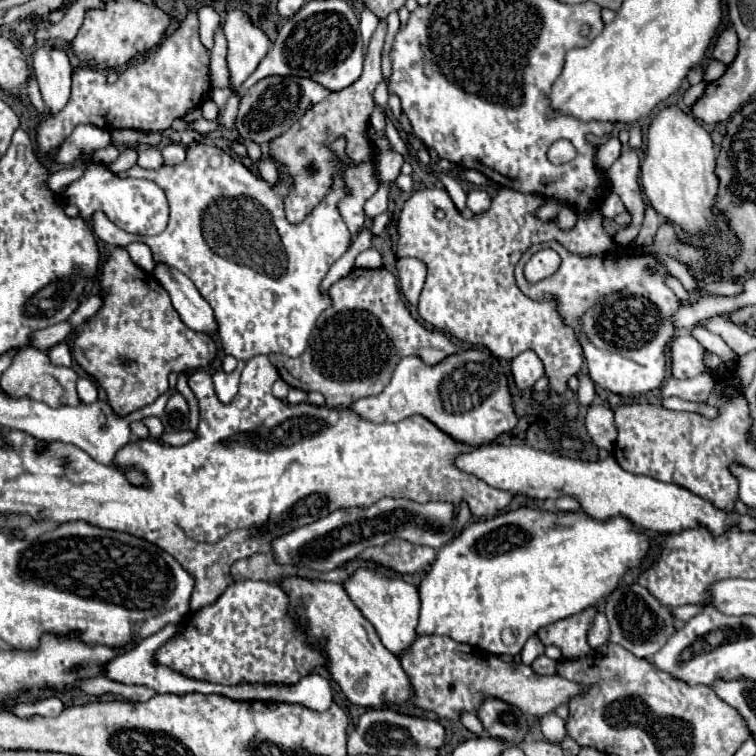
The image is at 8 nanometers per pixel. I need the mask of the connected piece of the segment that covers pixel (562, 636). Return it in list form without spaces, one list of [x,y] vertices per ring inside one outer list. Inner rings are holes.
[[[583,609],[571,617],[565,617],[563,621],[555,621],[539,629],[537,635],[545,645],[557,645],[563,651],[565,659],[583,657],[587,653],[593,653],[587,643],[587,629],[591,625],[593,615],[595,609]]]

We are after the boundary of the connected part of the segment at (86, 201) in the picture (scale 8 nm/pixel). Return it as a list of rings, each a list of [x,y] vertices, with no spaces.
[[[85,163],[81,179],[65,187],[63,199],[65,203],[71,203],[79,209],[79,217],[83,221],[91,221],[93,215],[101,211],[117,227],[135,235],[159,235],[169,221],[169,205],[165,193],[153,181],[119,177],[103,163]]]

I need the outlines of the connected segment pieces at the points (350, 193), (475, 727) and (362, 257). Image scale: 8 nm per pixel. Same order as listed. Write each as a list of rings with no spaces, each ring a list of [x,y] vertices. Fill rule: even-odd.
[[[379,19],[379,25],[369,39],[365,67],[359,81],[349,85],[347,89],[329,93],[323,101],[313,105],[299,121],[295,121],[283,135],[275,137],[269,143],[267,157],[277,165],[279,171],[287,171],[291,177],[291,189],[285,197],[285,213],[291,223],[303,221],[333,189],[335,177],[341,177],[347,195],[339,201],[339,213],[349,227],[351,235],[355,237],[359,229],[365,225],[365,211],[363,205],[379,187],[375,177],[375,163],[373,163],[373,143],[369,139],[369,117],[373,111],[373,91],[381,83],[381,53],[387,35],[387,21]],[[345,137],[345,153],[353,161],[353,167],[343,163],[337,153],[331,151],[331,143]]]
[[[465,713],[465,715],[461,717],[461,723],[463,723],[469,731],[473,731],[477,737],[483,737],[483,725],[481,725],[481,721],[479,721],[477,715]]]
[[[373,248],[361,252],[355,260],[355,267],[357,268],[376,269],[382,266],[382,257],[380,253]]]

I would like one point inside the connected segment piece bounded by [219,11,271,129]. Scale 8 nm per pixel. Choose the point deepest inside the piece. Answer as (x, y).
(246, 45)

